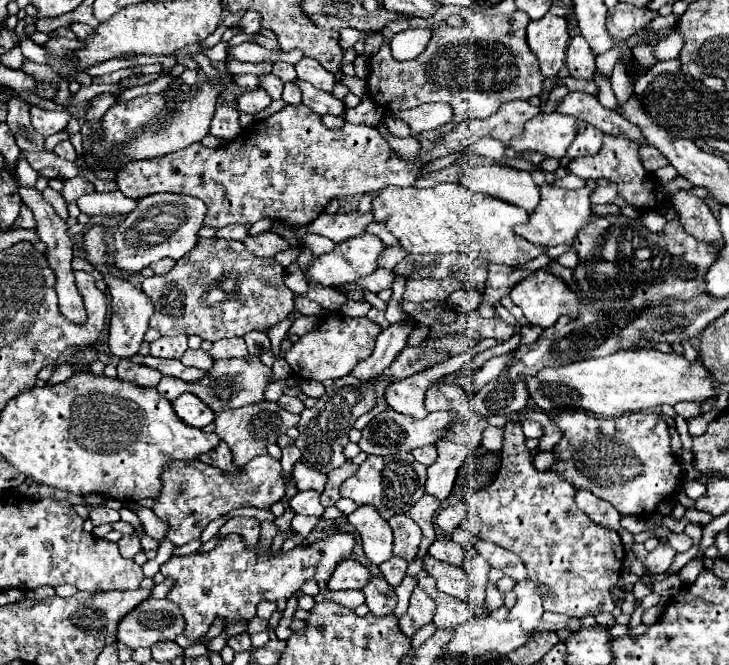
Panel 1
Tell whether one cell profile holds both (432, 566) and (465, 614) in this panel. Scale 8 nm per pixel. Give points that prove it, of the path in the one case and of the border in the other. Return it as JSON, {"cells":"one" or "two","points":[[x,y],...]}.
{"cells":"two","points":[[426,575],[431,575],[435,579],[435,584],[438,591],[444,592],[445,594],[451,595],[452,597],[455,597],[456,599],[465,602]]}

